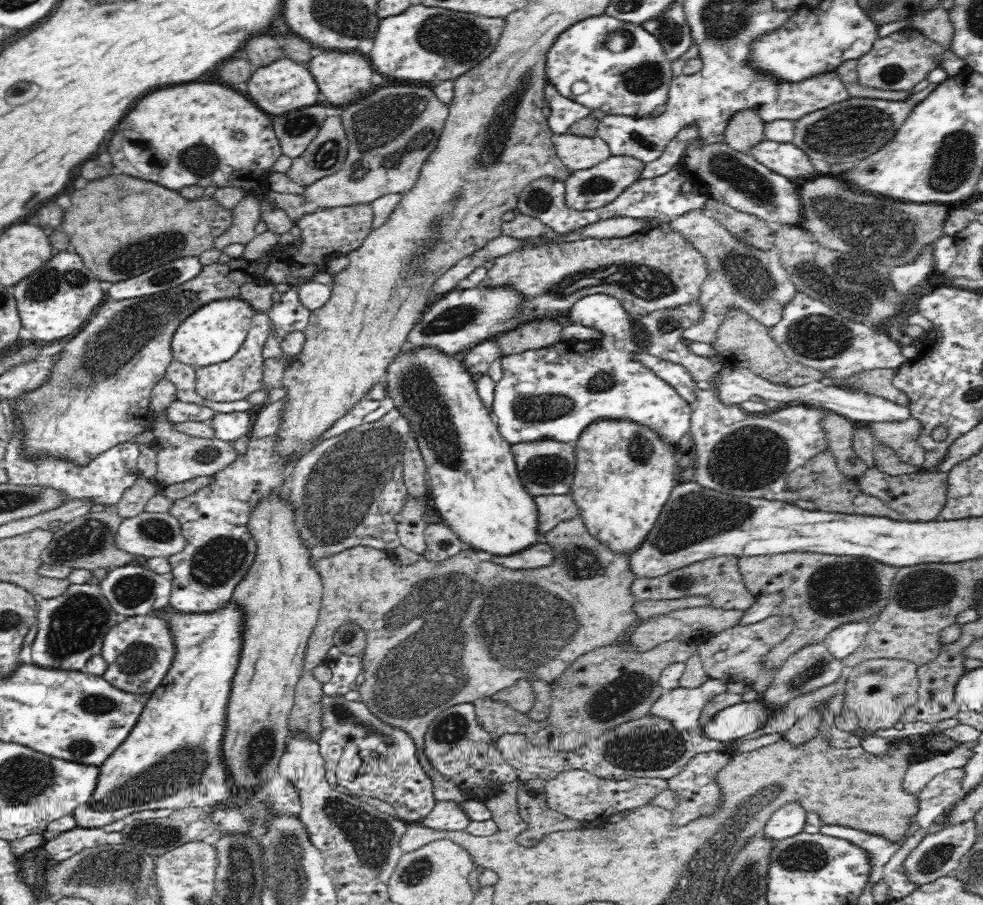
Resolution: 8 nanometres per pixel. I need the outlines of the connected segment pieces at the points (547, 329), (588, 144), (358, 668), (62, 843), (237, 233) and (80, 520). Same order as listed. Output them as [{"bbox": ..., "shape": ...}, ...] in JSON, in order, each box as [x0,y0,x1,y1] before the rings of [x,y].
[{"bbox":[494,318,562,356],"shape":[[[536,318],[535,320],[522,323],[519,327],[498,334],[494,338],[500,349],[501,356],[520,354],[537,348],[544,348],[560,341],[562,324],[547,318]]]},{"bbox":[553,133,610,171],"shape":[[[553,133],[557,157],[572,171],[586,170],[610,156],[610,147],[600,137],[584,137]]]},{"bbox":[323,645,363,695],"shape":[[[333,645],[324,663],[332,670],[331,679],[323,684],[324,695],[345,695],[361,681],[359,677],[363,673],[363,665],[358,655],[346,655]]]},{"bbox":[42,827,122,862],"shape":[[[76,827],[46,841],[42,847],[54,860],[60,862],[83,848],[120,843],[122,843],[122,835],[119,832],[106,832],[101,828]]]},{"bbox":[215,195,261,249],"shape":[[[246,195],[232,210],[233,217],[230,228],[215,238],[215,247],[223,249],[228,244],[246,245],[256,236],[256,225],[260,218],[261,206],[259,199],[252,195]]]},{"bbox":[41,505,140,569],"shape":[[[107,505],[101,512],[89,512],[84,516],[74,518],[71,522],[61,524],[52,530],[53,539],[41,552],[41,564],[62,565],[71,569],[83,568],[116,568],[118,566],[134,565],[140,562],[140,556],[126,552],[116,543],[115,537],[122,523],[115,505]]]}]

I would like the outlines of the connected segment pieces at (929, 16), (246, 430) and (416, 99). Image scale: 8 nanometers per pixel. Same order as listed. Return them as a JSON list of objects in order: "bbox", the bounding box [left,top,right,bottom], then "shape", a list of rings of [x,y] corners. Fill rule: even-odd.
[{"bbox":[908,8,954,50],"shape":[[[935,8],[928,12],[921,12],[910,17],[908,27],[920,31],[929,40],[940,44],[945,50],[952,45],[954,25],[948,17],[948,9]]]},{"bbox":[212,411,256,443],"shape":[[[256,411],[217,413],[212,419],[212,427],[219,440],[233,443],[249,436],[253,430],[255,416]]]},{"bbox":[305,86,449,209],"shape":[[[386,86],[386,88],[380,88],[374,94],[366,96],[358,104],[344,108],[342,122],[344,122],[344,128],[346,128],[346,134],[350,140],[346,160],[338,172],[305,186],[305,197],[309,202],[314,202],[322,208],[331,209],[358,203],[371,203],[385,195],[408,193],[420,176],[422,164],[436,148],[448,114],[449,106],[434,96],[434,91],[430,86],[420,88],[416,88],[416,86]]]}]

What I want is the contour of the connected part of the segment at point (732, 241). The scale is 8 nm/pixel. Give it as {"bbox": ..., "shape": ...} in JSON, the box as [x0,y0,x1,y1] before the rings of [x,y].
{"bbox":[669,208,799,343],"shape":[[[705,208],[685,212],[673,218],[669,225],[705,258],[707,271],[710,272],[706,282],[716,286],[716,292],[706,292],[706,296],[702,296],[702,320],[682,332],[687,343],[714,342],[720,325],[727,319],[727,312],[732,308],[743,310],[768,328],[782,320],[786,304],[799,290],[792,283],[776,250],[759,249],[740,241]]]}

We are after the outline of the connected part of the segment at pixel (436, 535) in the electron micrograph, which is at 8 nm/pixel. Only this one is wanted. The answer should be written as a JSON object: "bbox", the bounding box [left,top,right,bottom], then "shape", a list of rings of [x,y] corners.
{"bbox":[422,522,469,561],"shape":[[[443,522],[433,524],[424,530],[426,540],[426,549],[422,554],[422,558],[432,561],[441,561],[460,551],[466,551],[469,544],[460,540],[458,536]]]}

